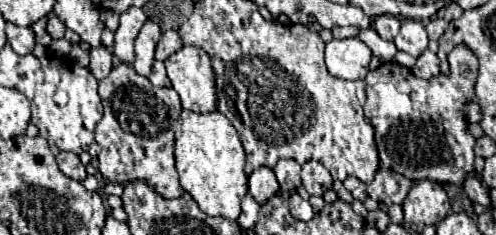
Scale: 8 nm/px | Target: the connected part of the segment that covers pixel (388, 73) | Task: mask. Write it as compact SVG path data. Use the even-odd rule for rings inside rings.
M457 46L448 55L448 61L450 64L449 74L447 76L439 74L439 76L433 76L429 80L413 76L413 72L409 68L403 68L395 62L381 64L377 70L369 72L365 78L367 88L371 88L375 84L393 84L395 90L399 92L401 104L397 104L397 106L401 106L401 108L387 108L387 114L371 114L367 120L375 128L375 142L379 148L381 166L395 170L409 180L429 178L429 180L439 182L439 184L461 184L465 180L465 176L473 170L475 138L471 134L467 134L467 120L459 108L461 108L461 104L473 100L473 84L477 78L479 64L477 64L475 54L467 46Z

